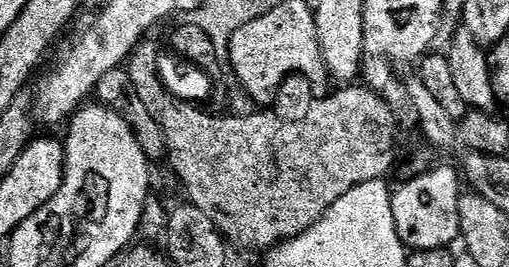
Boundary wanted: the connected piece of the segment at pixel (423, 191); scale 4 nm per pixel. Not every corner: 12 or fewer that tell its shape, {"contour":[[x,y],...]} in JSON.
{"contour":[[434,166],[392,192],[409,251],[458,242],[463,183]]}

